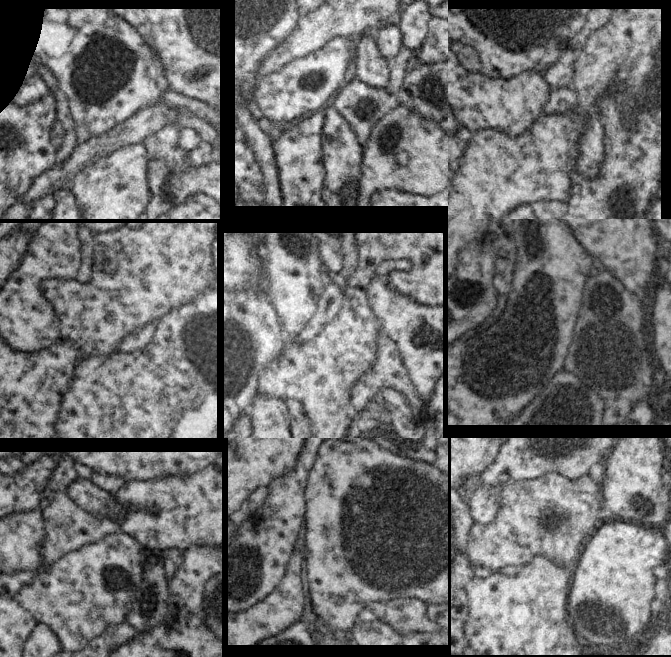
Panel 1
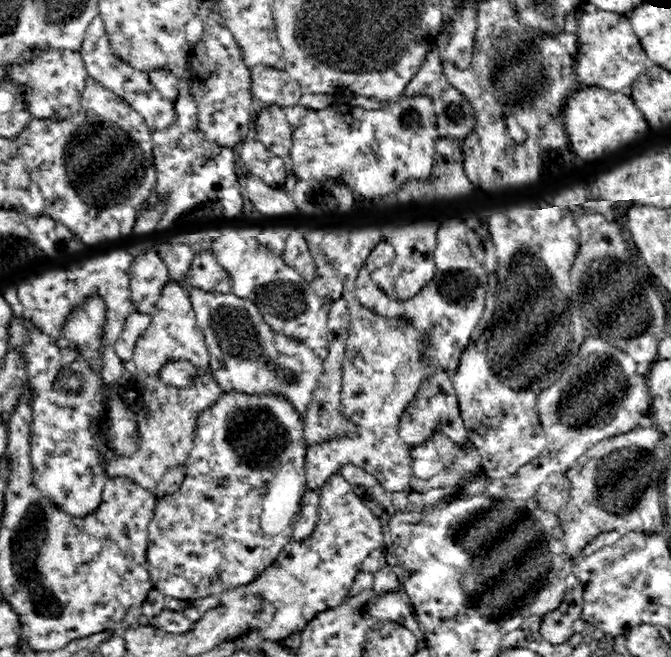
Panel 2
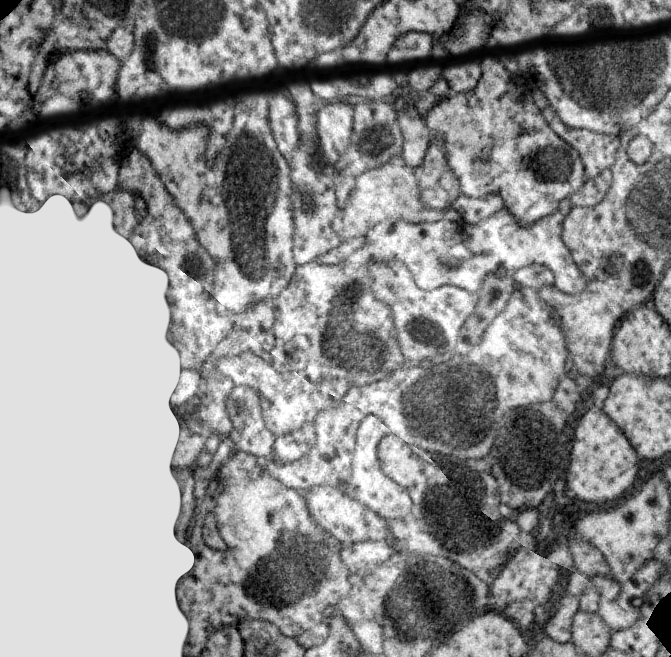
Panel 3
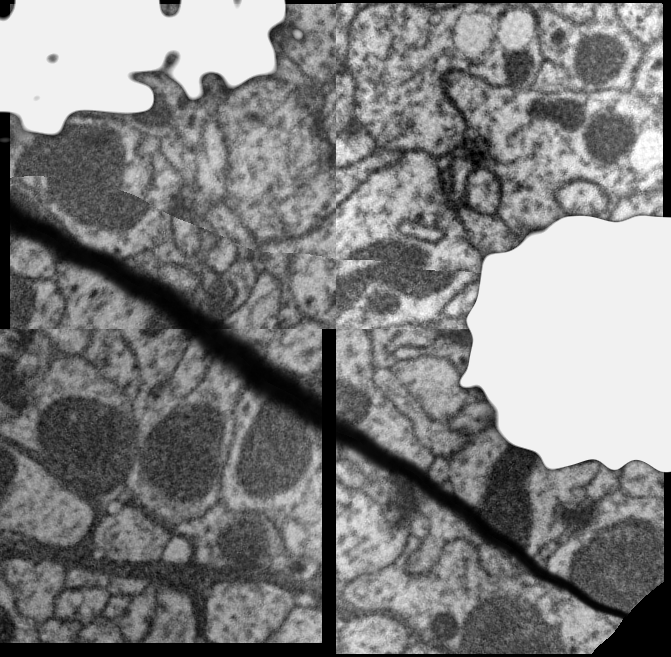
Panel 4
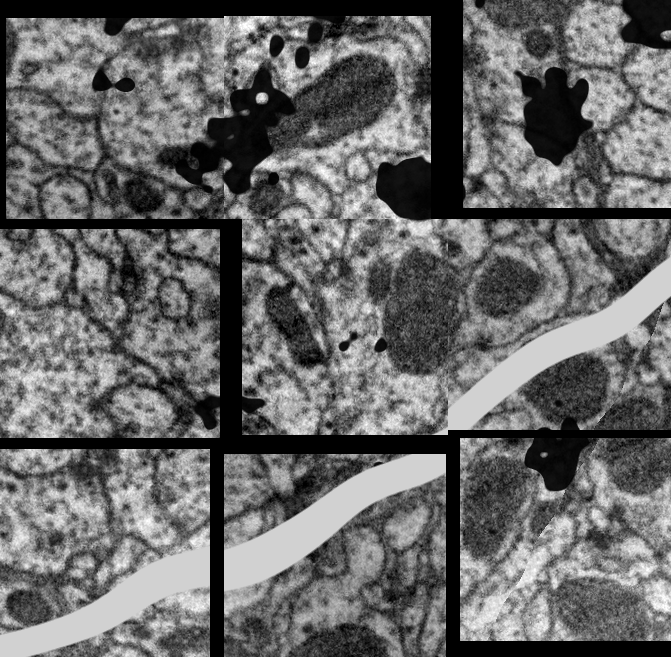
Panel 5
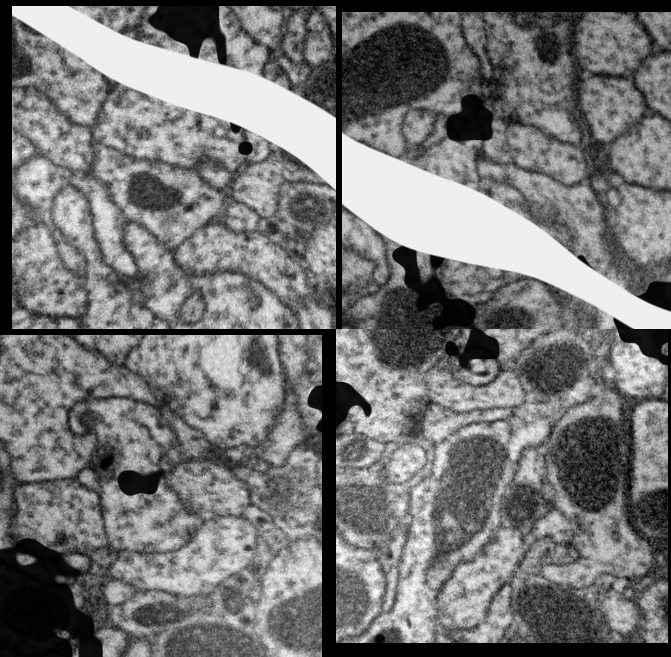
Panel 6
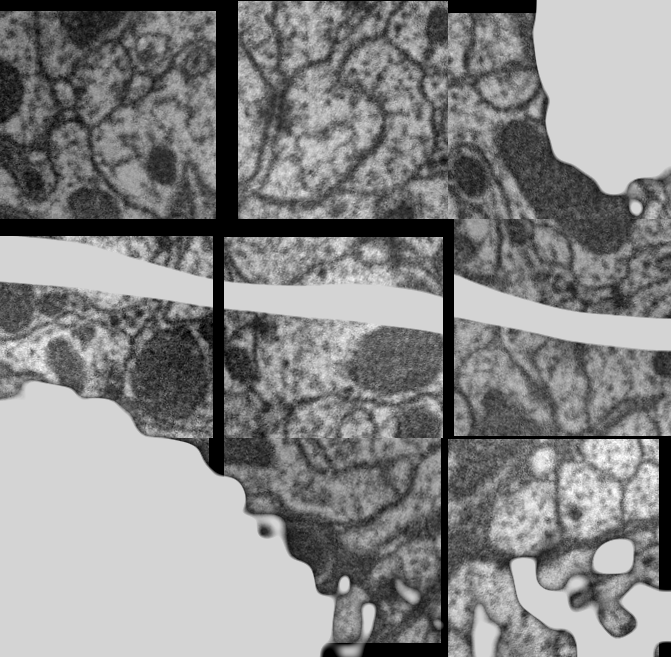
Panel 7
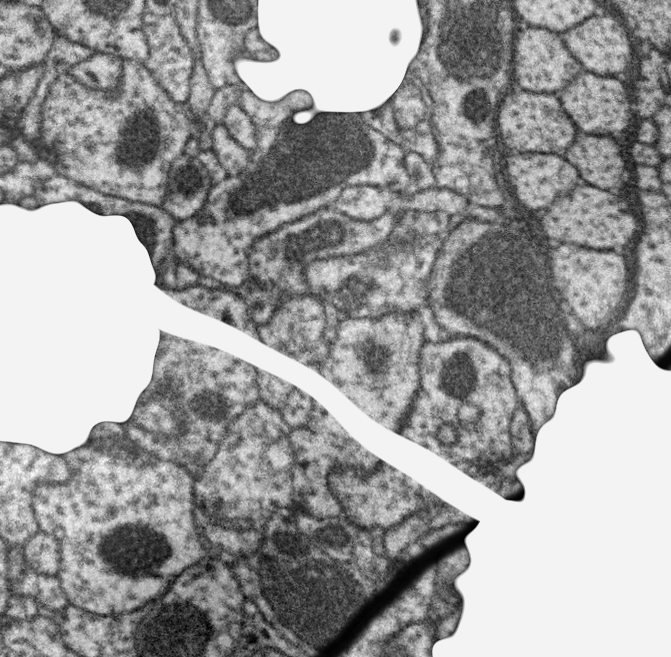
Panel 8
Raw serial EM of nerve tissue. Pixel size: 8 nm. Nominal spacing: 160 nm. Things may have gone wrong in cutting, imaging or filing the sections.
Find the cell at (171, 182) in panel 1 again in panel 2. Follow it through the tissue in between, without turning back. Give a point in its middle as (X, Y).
(205, 274)

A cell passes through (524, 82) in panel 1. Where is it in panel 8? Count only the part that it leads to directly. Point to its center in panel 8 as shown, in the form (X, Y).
(310, 145)

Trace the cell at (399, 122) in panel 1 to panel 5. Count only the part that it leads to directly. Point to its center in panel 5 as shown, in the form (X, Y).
(322, 220)

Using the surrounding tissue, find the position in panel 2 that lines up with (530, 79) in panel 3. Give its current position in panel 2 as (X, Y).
(327, 95)

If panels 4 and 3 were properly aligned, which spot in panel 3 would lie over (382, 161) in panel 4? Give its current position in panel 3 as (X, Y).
(147, 168)

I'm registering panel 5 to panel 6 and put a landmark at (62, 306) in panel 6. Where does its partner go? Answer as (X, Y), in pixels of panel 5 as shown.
(41, 291)

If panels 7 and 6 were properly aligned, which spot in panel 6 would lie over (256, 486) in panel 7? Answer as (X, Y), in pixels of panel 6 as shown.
(507, 474)

